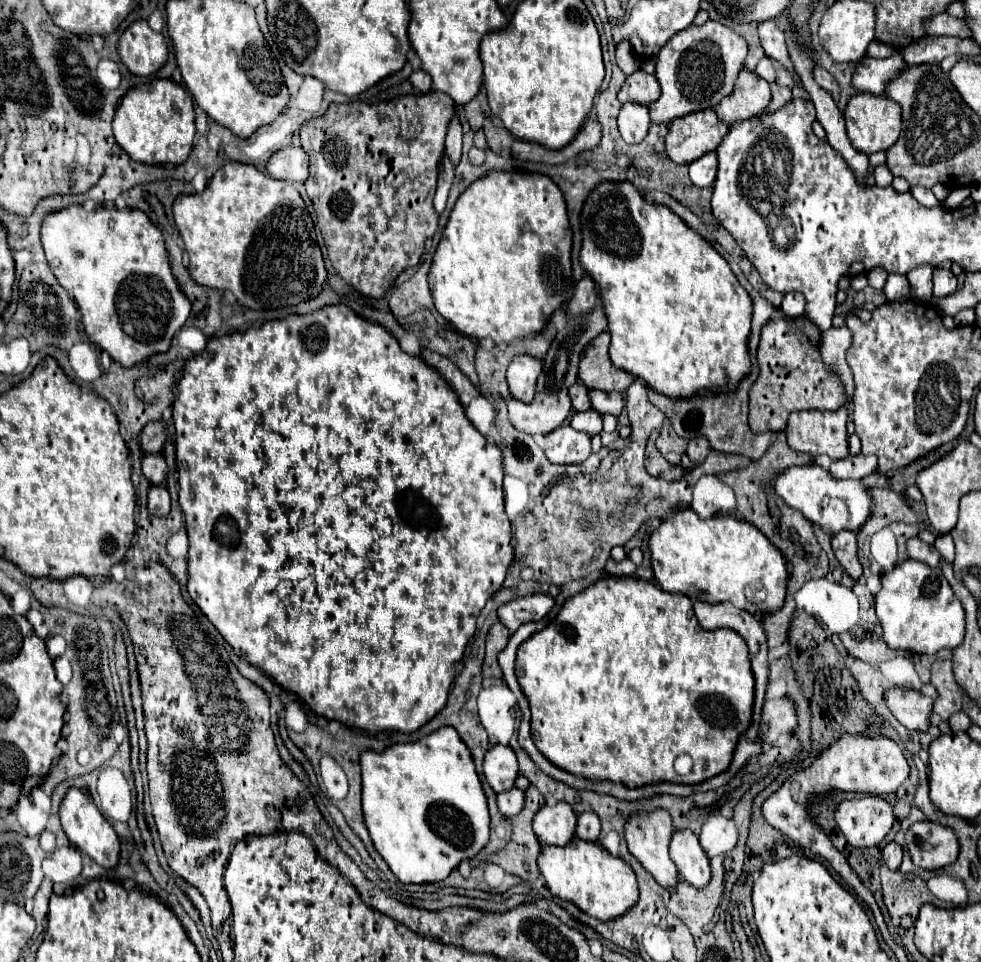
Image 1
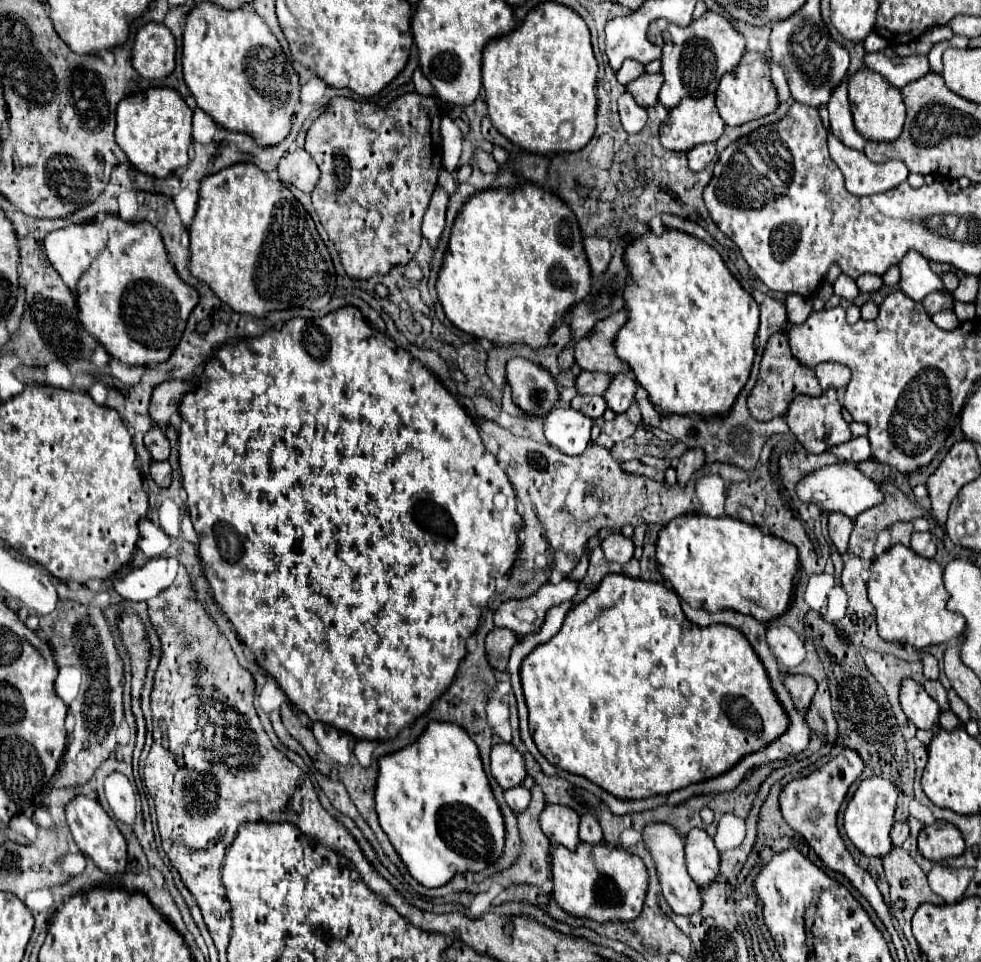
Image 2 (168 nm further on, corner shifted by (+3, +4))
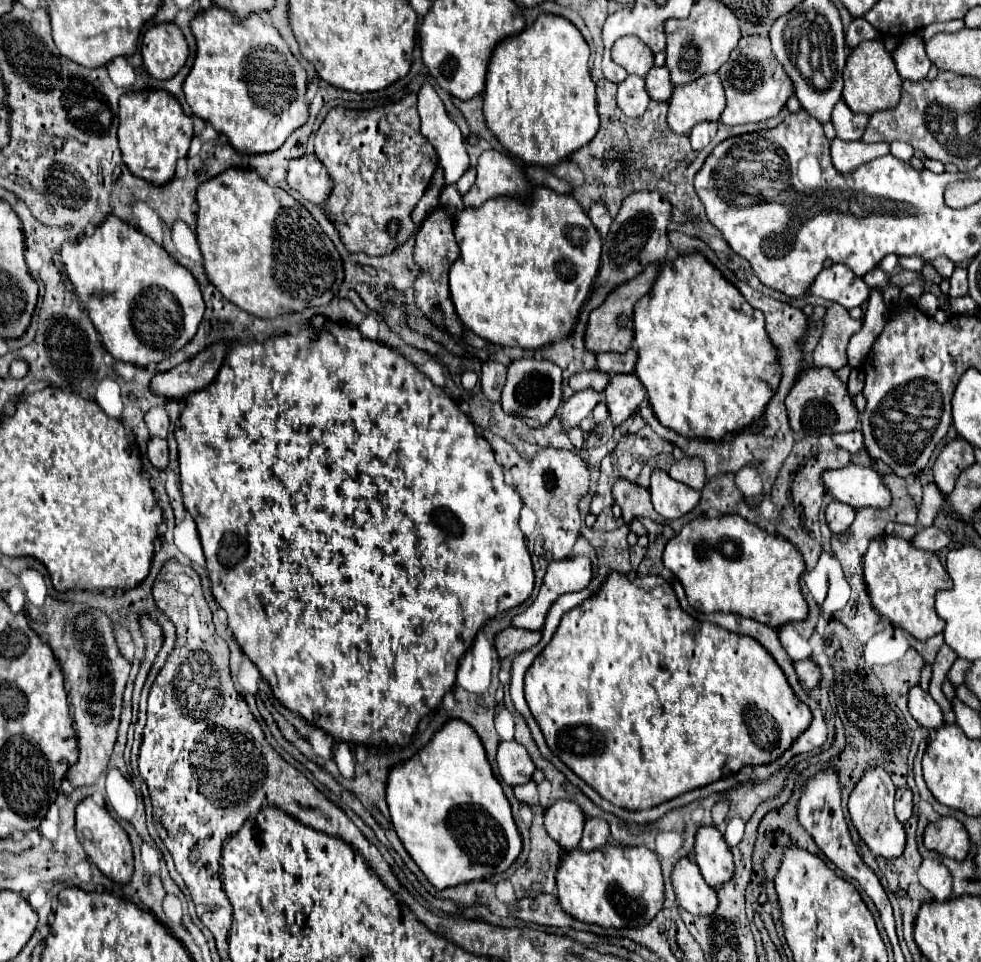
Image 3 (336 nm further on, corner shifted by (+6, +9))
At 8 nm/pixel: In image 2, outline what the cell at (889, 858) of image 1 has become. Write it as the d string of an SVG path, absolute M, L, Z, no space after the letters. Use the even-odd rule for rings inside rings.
M895 822L895 824L893 824L893 830L891 830L891 842L893 842L893 846L895 846L895 848L903 846L903 842L907 840L907 836L909 836L909 828L907 828L907 824Z

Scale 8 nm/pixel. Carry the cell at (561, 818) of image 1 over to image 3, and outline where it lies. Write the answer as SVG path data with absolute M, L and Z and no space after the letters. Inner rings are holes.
M556 801L552 807L546 809L546 815L544 815L548 835L566 851L572 851L578 847L584 821L586 817L574 801Z

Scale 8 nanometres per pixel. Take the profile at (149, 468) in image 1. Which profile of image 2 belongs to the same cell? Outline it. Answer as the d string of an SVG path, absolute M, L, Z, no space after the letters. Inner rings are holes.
M153 426L147 434L145 434L145 448L149 450L151 458L155 462L163 462L169 458L169 442L165 438L165 432L163 428L159 426Z

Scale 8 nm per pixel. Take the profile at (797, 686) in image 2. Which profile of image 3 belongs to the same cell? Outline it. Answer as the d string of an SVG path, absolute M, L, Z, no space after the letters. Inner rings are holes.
M810 657L808 659L802 659L802 661L796 661L794 667L796 667L798 679L800 679L802 687L806 687L806 691L814 689L820 683L820 667Z

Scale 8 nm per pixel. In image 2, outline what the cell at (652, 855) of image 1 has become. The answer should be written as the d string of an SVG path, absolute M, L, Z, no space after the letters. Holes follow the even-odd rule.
M649 822L643 828L643 842L645 848L649 850L655 868L657 868L657 878L659 884L663 888L663 896L667 900L667 904L671 906L671 910L675 914L693 914L701 908L703 900L701 900L701 892L699 886L689 878L689 874L685 872L685 860L683 860L683 838L677 836L677 830L665 822Z

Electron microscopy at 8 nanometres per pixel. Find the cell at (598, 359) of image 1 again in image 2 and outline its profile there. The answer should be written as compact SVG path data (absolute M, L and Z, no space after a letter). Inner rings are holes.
M619 310L613 316L609 316L609 320L601 320L601 324L597 324L597 328L589 332L589 336L577 342L575 360L581 366L581 370L605 372L611 376L629 370L629 366L625 366L625 362L619 360L613 350L615 334L625 324L625 320L627 320L625 310Z

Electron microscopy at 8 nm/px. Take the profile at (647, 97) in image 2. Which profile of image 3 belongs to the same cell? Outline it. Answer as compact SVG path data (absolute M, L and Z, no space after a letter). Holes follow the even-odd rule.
M652 67L646 75L646 91L654 101L668 101L674 91L670 71L666 67Z

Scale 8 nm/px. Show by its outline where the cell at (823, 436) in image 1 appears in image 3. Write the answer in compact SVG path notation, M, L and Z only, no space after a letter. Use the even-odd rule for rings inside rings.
M810 367L800 373L796 385L786 397L786 409L790 417L790 427L798 437L822 435L822 433L846 433L854 431L858 425L858 409L846 383L828 367Z

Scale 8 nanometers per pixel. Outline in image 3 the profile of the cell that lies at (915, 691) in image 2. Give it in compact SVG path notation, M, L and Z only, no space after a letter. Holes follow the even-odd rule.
M912 687L910 689L910 697L908 697L908 707L912 717L926 729L938 729L944 725L944 715L942 709L938 707L938 703L932 699L930 693L922 691L920 687Z

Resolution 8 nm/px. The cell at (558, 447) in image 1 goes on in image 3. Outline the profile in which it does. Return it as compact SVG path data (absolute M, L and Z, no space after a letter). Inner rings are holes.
M582 389L578 393L574 393L568 401L562 403L562 421L564 427L568 431L572 431L574 427L578 427L578 423L592 413L592 409L602 401L602 393L596 389Z

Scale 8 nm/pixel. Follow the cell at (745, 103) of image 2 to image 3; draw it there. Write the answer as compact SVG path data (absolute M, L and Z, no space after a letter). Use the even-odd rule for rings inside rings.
M744 35L738 47L730 53L730 59L718 69L718 75L726 91L726 109L720 115L724 125L744 125L772 119L794 95L790 77L778 59L774 59L768 35Z

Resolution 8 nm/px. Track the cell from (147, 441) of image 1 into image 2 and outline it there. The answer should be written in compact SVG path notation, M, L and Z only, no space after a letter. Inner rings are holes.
M171 380L171 382L159 384L153 392L151 406L149 406L149 416L151 416L153 424L155 426L169 424L171 416L177 412L179 404L181 404L183 394L193 388L195 388L193 382L183 382L183 380Z

